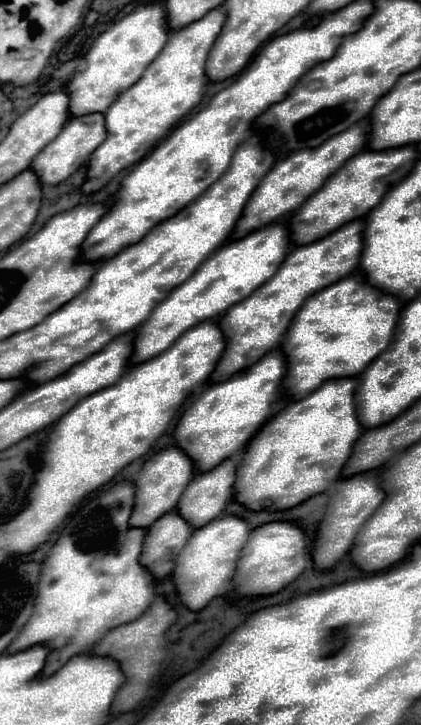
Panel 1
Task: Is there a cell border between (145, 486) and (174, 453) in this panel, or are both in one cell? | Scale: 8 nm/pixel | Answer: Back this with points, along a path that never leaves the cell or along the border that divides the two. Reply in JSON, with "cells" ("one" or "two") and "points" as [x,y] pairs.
{"cells":"one","points":[[144,485]]}

